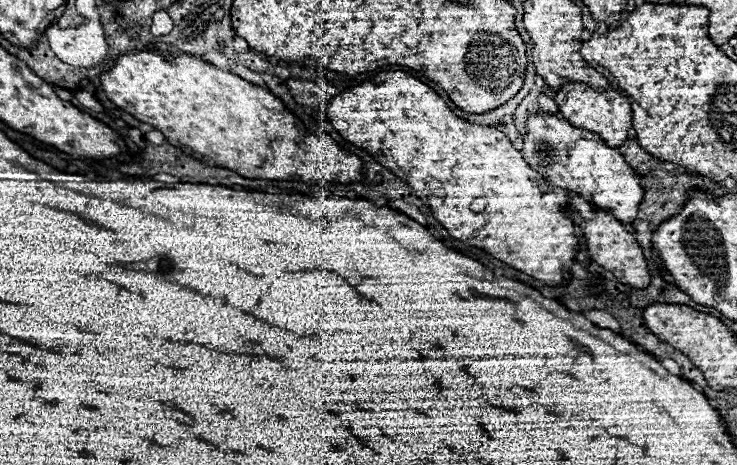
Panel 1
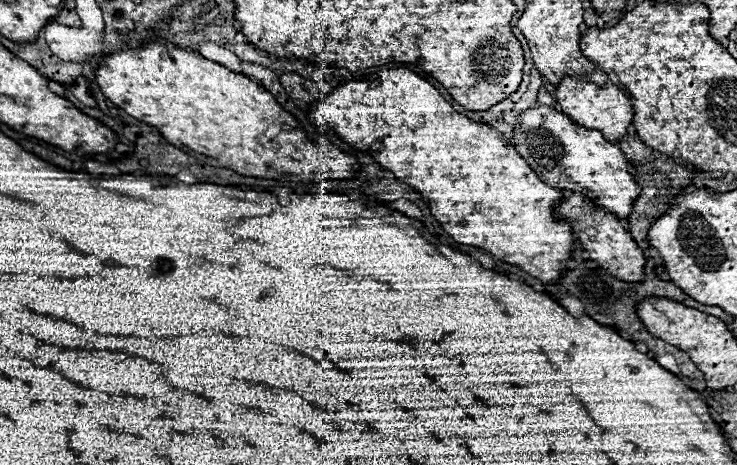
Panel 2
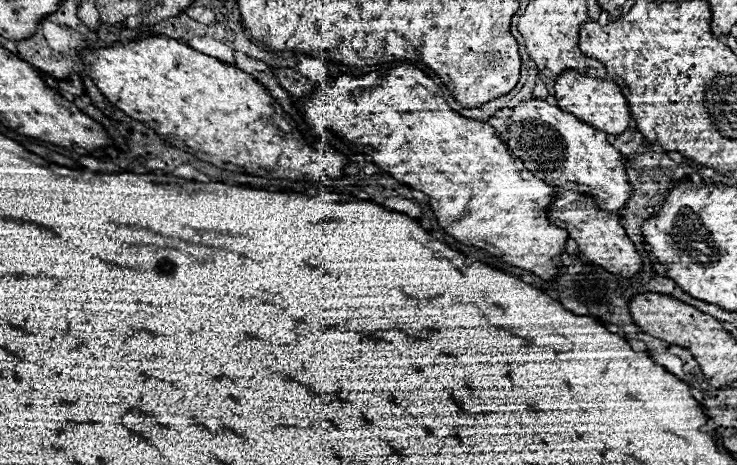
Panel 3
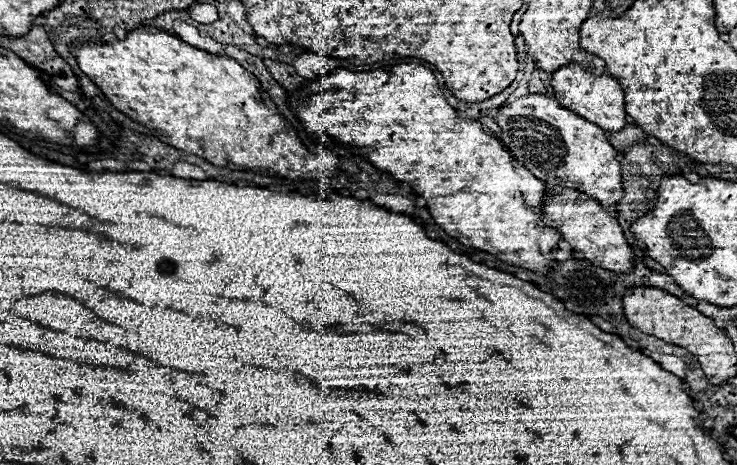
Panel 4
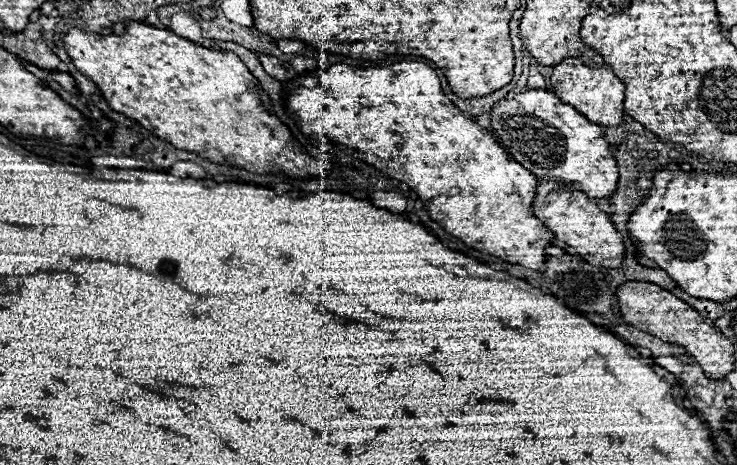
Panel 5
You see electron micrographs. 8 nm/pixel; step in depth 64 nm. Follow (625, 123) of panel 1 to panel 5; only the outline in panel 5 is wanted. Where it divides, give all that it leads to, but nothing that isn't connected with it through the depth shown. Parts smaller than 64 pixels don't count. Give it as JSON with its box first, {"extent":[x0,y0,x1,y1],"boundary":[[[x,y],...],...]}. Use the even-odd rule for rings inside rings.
{"extent":[550,58,624,126],"boundary":[[[564,58],[560,64],[552,66],[550,82],[554,86],[556,96],[562,102],[572,104],[582,116],[586,116],[594,124],[600,124],[600,126],[618,126],[618,124],[622,124],[622,116],[624,116],[624,82],[620,78],[616,78],[616,74],[608,66],[588,68],[586,64],[582,64],[576,58],[568,58],[568,60]]]}

